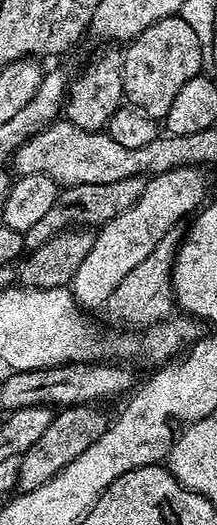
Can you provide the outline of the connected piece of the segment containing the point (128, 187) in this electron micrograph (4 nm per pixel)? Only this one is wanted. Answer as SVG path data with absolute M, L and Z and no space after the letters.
M145 176L132 179L119 179L117 183L84 183L83 185L71 185L61 190L58 204L39 219L24 235L27 250L34 250L47 243L58 233L73 230L75 227L101 227L107 225L116 215L124 215L140 195L144 195L144 187L147 178Z

